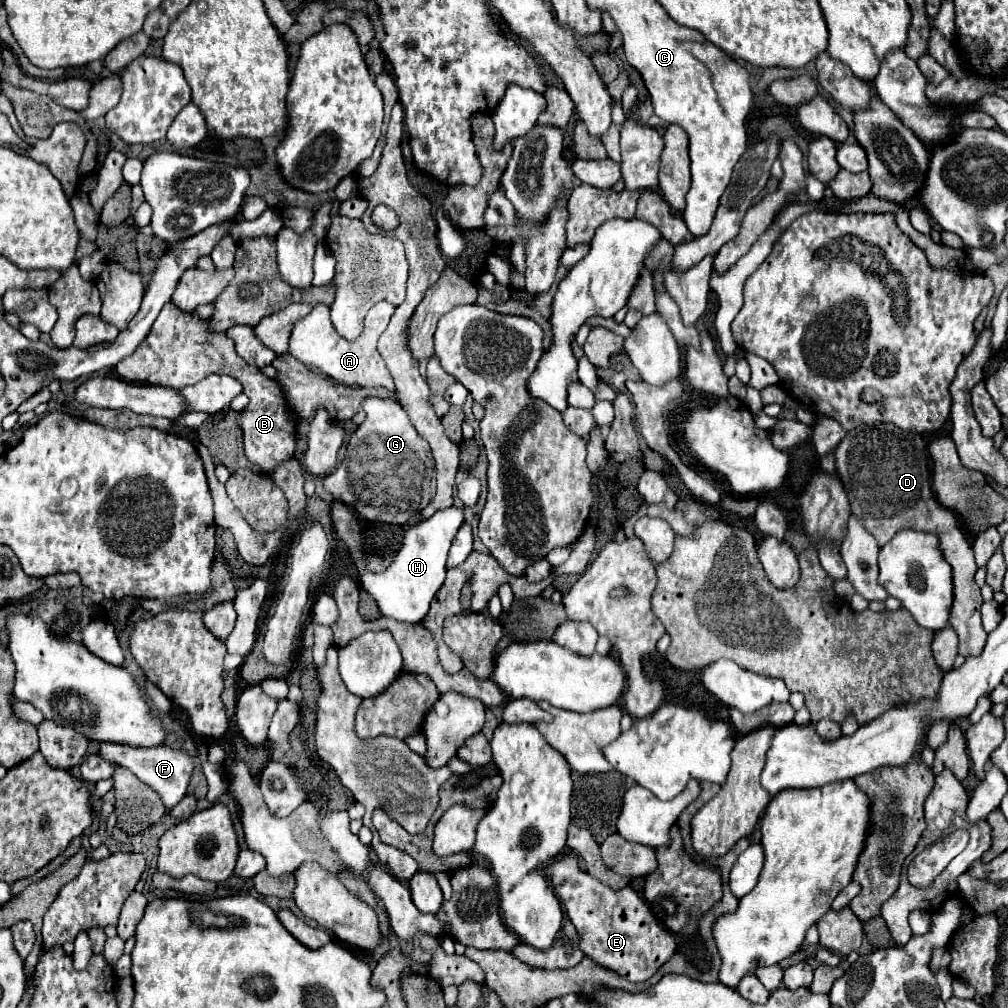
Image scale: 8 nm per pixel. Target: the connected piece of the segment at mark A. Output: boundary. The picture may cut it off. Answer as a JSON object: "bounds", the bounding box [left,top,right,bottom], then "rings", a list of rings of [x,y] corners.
{"bounds":[290,301,396,389],"rings":[[[388,301],[376,303],[370,309],[370,313],[366,315],[362,335],[354,341],[346,341],[332,327],[332,321],[330,321],[330,315],[328,315],[326,307],[316,305],[310,315],[306,315],[304,319],[300,319],[296,323],[296,327],[290,335],[290,355],[300,359],[304,365],[314,365],[316,369],[320,369],[322,373],[326,373],[334,381],[350,385],[350,387],[386,387],[386,389],[394,389],[394,379],[392,379],[382,355],[376,349],[376,341],[380,337],[380,331],[384,331],[384,327],[390,323],[390,317],[394,315],[394,309],[396,307]]]}

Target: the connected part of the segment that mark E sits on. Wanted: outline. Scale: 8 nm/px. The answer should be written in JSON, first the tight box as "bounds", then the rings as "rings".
{"bounds":[552,855,676,983],"rings":[[[568,855],[556,859],[552,865],[556,865],[556,893],[578,931],[578,945],[594,963],[632,983],[640,983],[648,981],[676,953],[674,935],[656,923],[648,905],[632,887],[614,891],[582,871],[576,859]]]}

